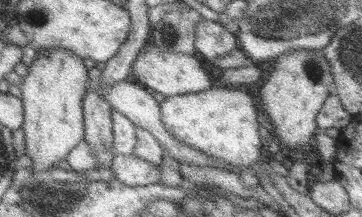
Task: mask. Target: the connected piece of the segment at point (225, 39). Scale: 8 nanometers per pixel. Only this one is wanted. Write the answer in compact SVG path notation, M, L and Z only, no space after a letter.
M200 18L193 25L195 55L211 63L214 58L228 53L235 45L235 35L222 24Z

